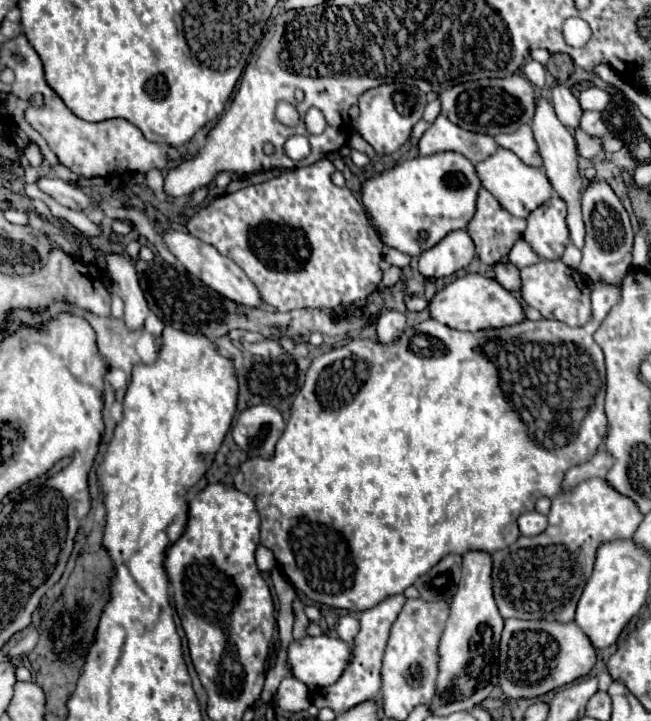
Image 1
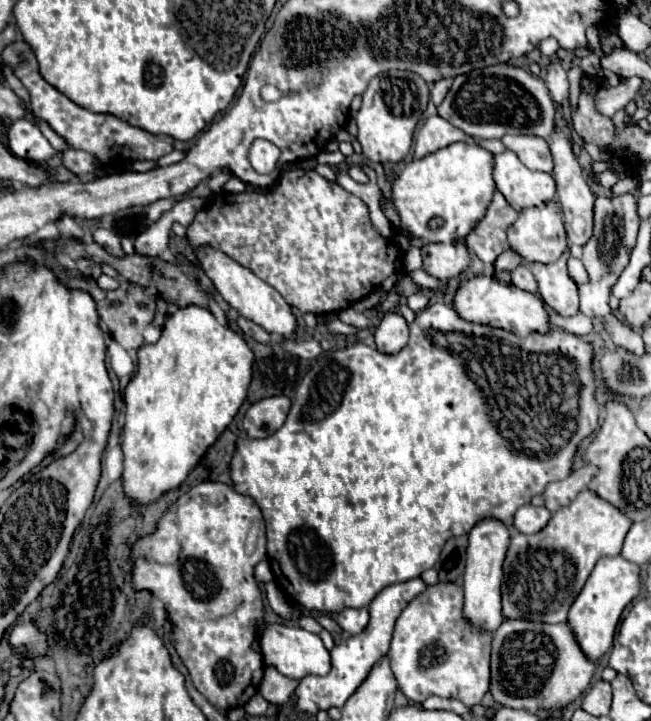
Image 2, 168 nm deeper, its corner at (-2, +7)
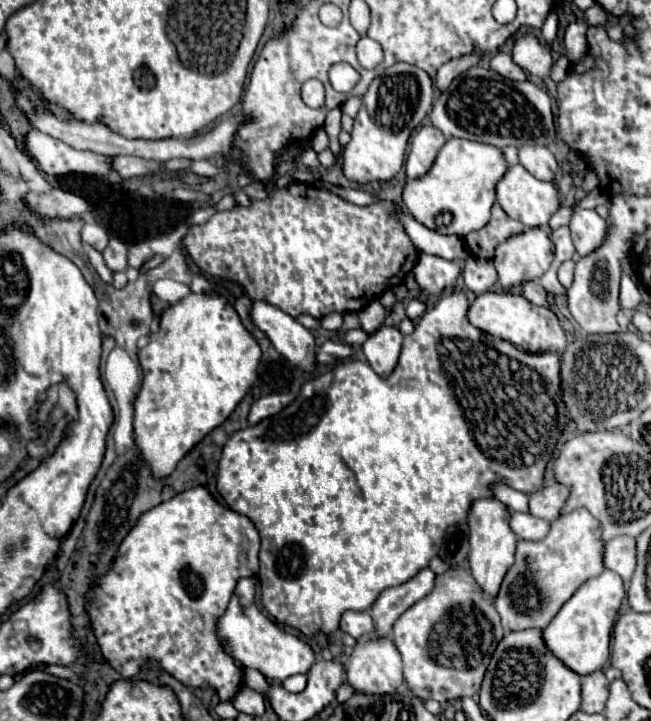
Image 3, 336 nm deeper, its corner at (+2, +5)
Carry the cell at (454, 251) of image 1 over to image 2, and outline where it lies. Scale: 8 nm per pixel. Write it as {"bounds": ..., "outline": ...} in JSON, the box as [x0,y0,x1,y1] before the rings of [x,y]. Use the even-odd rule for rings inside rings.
{"bounds":[422,244,470,278],"outline":[[[426,244],[422,248],[424,272],[434,278],[458,278],[470,264],[466,244]]]}

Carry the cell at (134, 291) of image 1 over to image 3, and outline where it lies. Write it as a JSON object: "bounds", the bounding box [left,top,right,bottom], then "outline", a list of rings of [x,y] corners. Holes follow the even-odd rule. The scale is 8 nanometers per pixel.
{"bounds":[82,224,109,252],"outline":[[[84,224],[84,228],[82,228],[82,242],[94,246],[98,252],[102,252],[108,246],[109,239],[109,233],[103,225]]]}

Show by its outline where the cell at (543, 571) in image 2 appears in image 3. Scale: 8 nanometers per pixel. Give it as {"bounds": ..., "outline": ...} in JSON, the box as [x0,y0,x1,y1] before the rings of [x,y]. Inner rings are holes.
{"bounds":[494,508,606,632],"outline":[[[582,508],[554,520],[546,538],[538,542],[518,540],[516,562],[506,572],[494,600],[494,606],[502,618],[502,628],[506,632],[546,628],[558,610],[572,598],[572,594],[588,578],[594,578],[604,570],[604,546],[606,542],[602,542],[602,526],[598,526],[598,518]]]}

